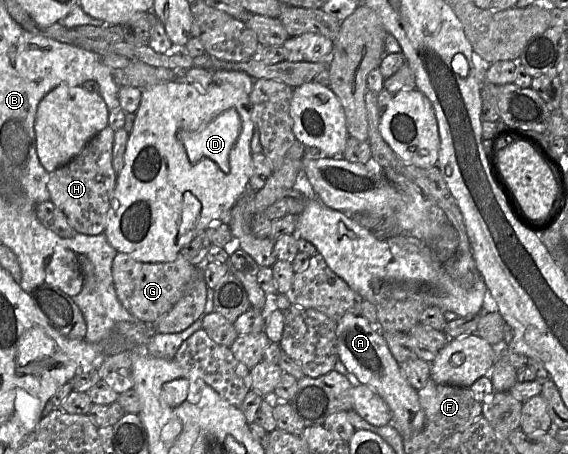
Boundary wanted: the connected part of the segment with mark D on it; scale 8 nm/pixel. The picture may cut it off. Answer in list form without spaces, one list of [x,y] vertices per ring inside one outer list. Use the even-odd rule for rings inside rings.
[[[169,81],[142,89],[142,97],[132,130],[129,132],[124,153],[124,165],[117,173],[116,185],[111,198],[107,223],[103,234],[109,244],[118,252],[143,263],[161,263],[174,261],[184,246],[198,233],[207,227],[227,219],[231,208],[248,191],[249,179],[252,174],[251,140],[254,133],[254,123],[249,111],[249,93],[233,86],[212,85],[208,89],[198,89],[185,82]]]

